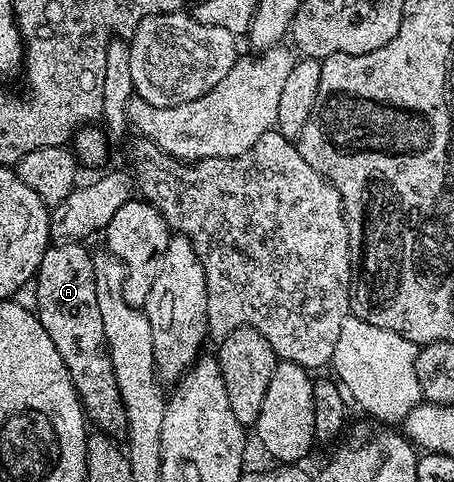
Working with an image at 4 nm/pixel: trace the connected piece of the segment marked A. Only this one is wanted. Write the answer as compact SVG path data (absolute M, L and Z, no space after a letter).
M62 240L60 243L50 244L49 250L37 268L36 283L39 291L39 303L36 314L43 323L43 331L51 335L51 343L55 343L55 351L63 355L63 363L73 380L73 386L81 399L85 416L93 421L98 430L110 435L124 434L126 432L126 415L123 399L119 395L119 383L115 379L113 364L109 358L109 348L105 346L105 332L103 319L99 319L99 299L95 299L95 267L93 266L93 253L85 250L84 244L77 241Z

